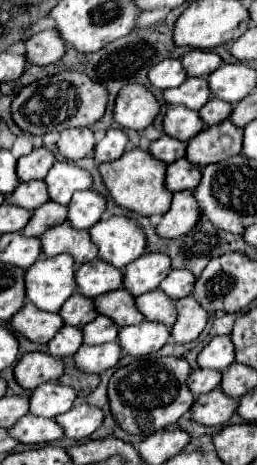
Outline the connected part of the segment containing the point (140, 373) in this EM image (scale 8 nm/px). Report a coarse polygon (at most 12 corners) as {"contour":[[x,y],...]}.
{"contour":[[183,358],[115,370],[109,408],[121,430],[151,436],[193,404]]}

